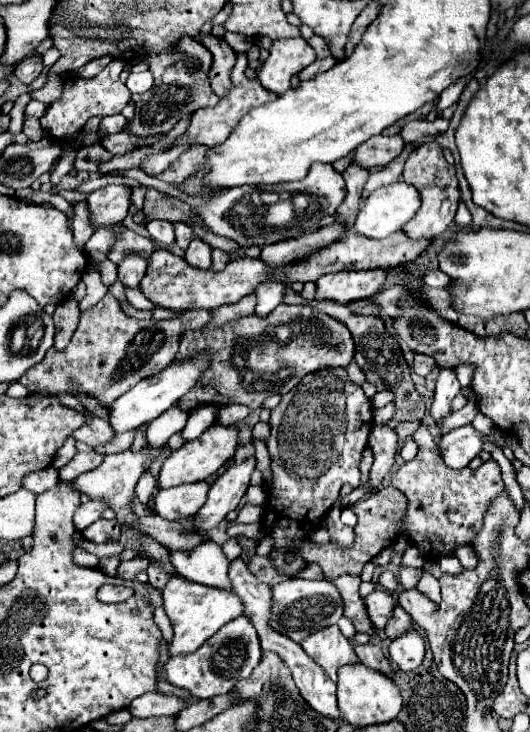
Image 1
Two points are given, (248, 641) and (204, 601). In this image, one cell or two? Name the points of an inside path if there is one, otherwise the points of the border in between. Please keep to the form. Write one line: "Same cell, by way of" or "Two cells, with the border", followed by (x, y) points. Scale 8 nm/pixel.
Two cells, with the border (171, 657), (195, 652), (197, 648), (200, 648), (207, 640), (210, 640), (211, 636), (214, 636), (225, 624), (245, 613)

